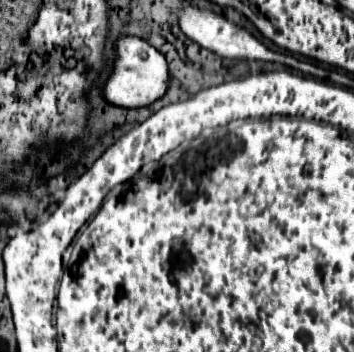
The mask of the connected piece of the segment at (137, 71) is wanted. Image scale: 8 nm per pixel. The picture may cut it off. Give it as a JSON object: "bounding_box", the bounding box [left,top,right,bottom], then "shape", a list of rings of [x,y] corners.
{"bounding_box":[104,37,170,109],"shape":[[[120,37],[116,43],[116,51],[118,51],[118,61],[114,63],[114,71],[104,87],[104,97],[108,103],[138,109],[166,95],[170,85],[170,73],[164,55],[158,49],[154,49],[148,41],[140,37]]]}

